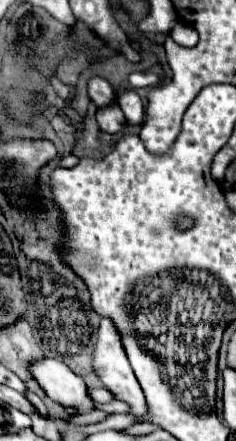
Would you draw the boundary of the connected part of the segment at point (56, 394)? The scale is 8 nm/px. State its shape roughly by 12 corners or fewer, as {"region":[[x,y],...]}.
{"region":[[64,362],[30,364],[44,392],[78,414],[94,410],[84,380]]}

